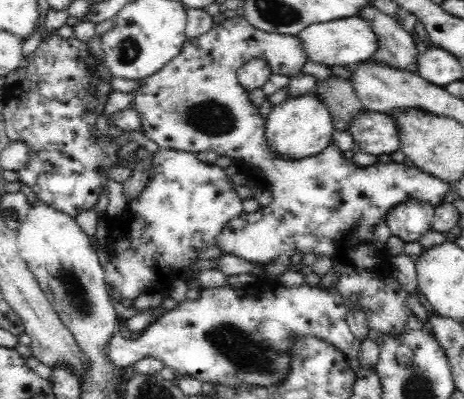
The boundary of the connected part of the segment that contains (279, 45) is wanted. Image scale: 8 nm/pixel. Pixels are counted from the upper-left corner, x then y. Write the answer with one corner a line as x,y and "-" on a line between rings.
242,16
232,17
232,19
225,19
220,24
214,24
212,28
208,29
207,33
200,35
196,38
188,38
187,41
184,41
182,44
181,53
178,53
178,56
175,56
168,64
165,64
159,71
156,71
153,75
149,77
136,80
138,86
135,89
131,90
133,97
128,105
128,108
136,110
139,119
139,129
144,136
149,140
152,140
157,146
158,149
172,149
176,151
190,151
195,154
200,153
200,151
216,151
216,153
224,157
230,157
233,159
240,159
242,163
246,163
248,167
252,165
254,167
253,171
262,171
266,175
266,179
270,181
272,185
272,195
273,201
267,206
260,207
255,212
245,212
243,211
230,219
222,229
220,233
214,237
214,245
218,247
224,254
234,254
236,257
241,257
246,259
246,261
258,262
259,264
268,263
272,259
278,259
278,257
291,257
294,253
316,253
316,255
326,255
330,257
333,261
332,271
336,272
340,276
340,280
335,283
335,288
338,290
338,293
343,297
343,300
346,304
356,305
361,307
367,313
367,322
369,326
379,333
390,333
390,335
401,334
404,331
404,323
406,323
406,317
410,315
410,306
408,306
408,298
406,298
407,291
394,279
391,275
389,264
388,264
388,252
384,250
383,252
376,252
374,248
374,241
372,241
372,231
373,225
380,223
382,217
388,213
388,209
396,207
398,203
405,203
412,199
419,199
420,201
427,201
431,203
434,207
442,204
442,199
444,199
444,194
448,191
448,182
442,181
439,177
430,175
425,171
422,171
419,167
406,166
404,162
391,164
383,163
374,163
368,166
357,166
352,162
351,157
343,153
334,143
330,143
328,146
324,147
320,153
316,155
305,157
299,160
286,160
280,158
276,154
272,154
268,150
265,141
265,119
258,114
258,109
254,108
252,104
248,101
247,91
240,86
238,82
237,73
238,71
252,59
263,59
266,61
267,67
271,70
272,75
282,75
288,77
289,79
299,75
303,71
303,67
310,61
304,48
302,48
302,40
297,36
292,35
281,35
278,33
265,33
260,29
255,29
252,25
248,24
248,21

